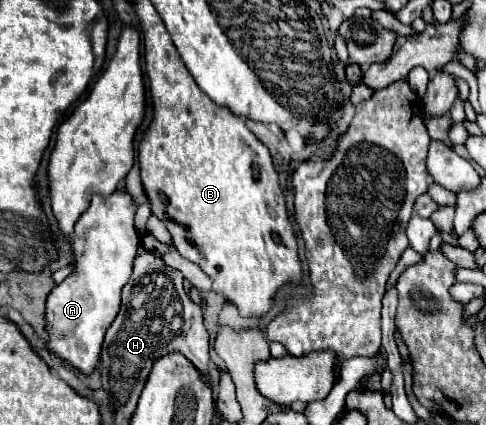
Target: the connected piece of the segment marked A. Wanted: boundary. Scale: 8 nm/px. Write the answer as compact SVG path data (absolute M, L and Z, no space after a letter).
M116 190L108 198L94 196L90 208L76 222L70 240L74 272L56 284L46 300L48 348L84 376L90 376L100 362L104 334L120 310L120 292L134 268L140 246L134 212L136 206L126 190Z

